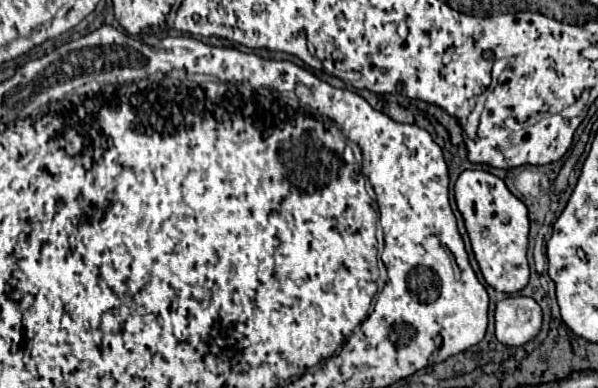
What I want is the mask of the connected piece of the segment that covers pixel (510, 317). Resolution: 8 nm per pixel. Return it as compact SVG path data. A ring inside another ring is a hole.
M508 296L496 306L496 338L504 346L520 348L538 336L542 308L534 298Z

